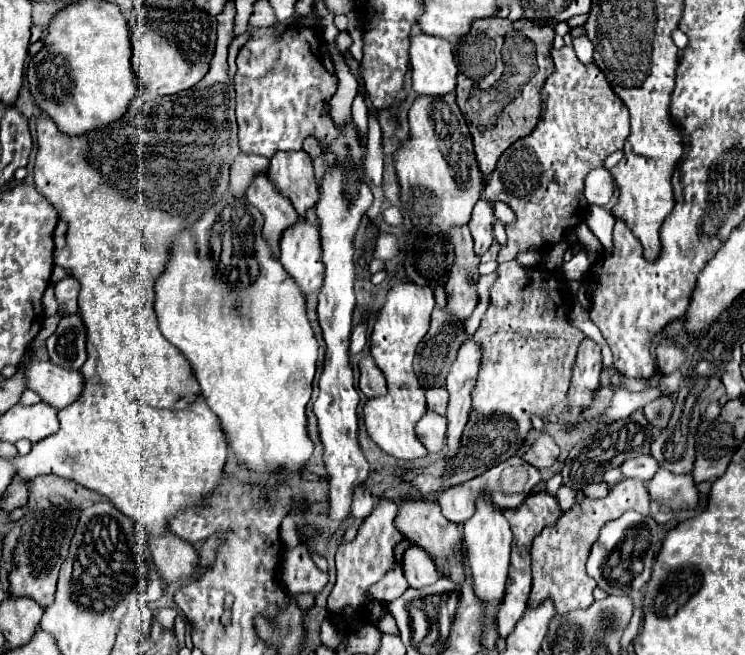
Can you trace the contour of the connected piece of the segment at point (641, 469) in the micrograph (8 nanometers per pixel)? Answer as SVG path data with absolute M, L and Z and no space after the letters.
M647 454L647 456L633 458L633 460L625 460L625 464L621 464L621 472L625 478L649 482L659 472L659 464L651 458L651 454Z

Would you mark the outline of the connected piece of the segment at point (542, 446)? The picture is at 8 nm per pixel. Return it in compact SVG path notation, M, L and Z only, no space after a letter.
M543 438L533 442L533 446L523 454L523 458L535 468L547 468L553 466L553 460L559 458L559 446L553 442L553 438Z

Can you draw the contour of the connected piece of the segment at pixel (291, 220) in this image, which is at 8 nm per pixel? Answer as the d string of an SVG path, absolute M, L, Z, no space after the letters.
M257 174L255 180L249 184L247 200L261 212L261 216L265 220L263 240L267 240L267 244L273 252L273 258L277 258L281 252L279 250L281 236L283 236L285 228L289 228L301 220L299 214L295 212L291 202L277 192L277 188L267 180L265 174Z

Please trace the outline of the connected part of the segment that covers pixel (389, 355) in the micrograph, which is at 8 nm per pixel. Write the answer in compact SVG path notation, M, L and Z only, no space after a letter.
M413 282L397 284L389 290L387 302L379 312L371 334L371 356L387 378L387 396L367 400L363 418L371 440L397 460L421 460L429 454L415 434L415 424L417 420L421 420L421 416L425 416L427 404L425 390L421 388L417 374L413 372L413 356L419 342L429 330L433 308L435 298L429 286L419 286Z

